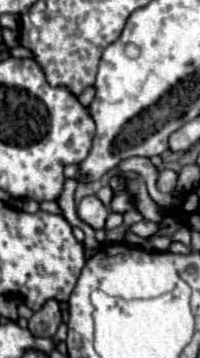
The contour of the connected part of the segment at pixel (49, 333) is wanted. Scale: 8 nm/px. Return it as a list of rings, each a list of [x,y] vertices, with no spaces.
[[[48,301],[38,313],[32,315],[28,327],[34,337],[54,337],[62,321],[58,301]]]

